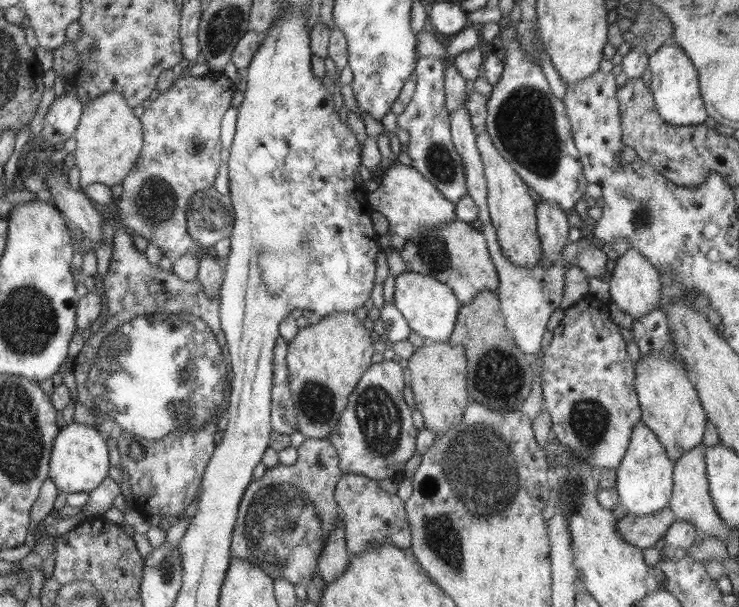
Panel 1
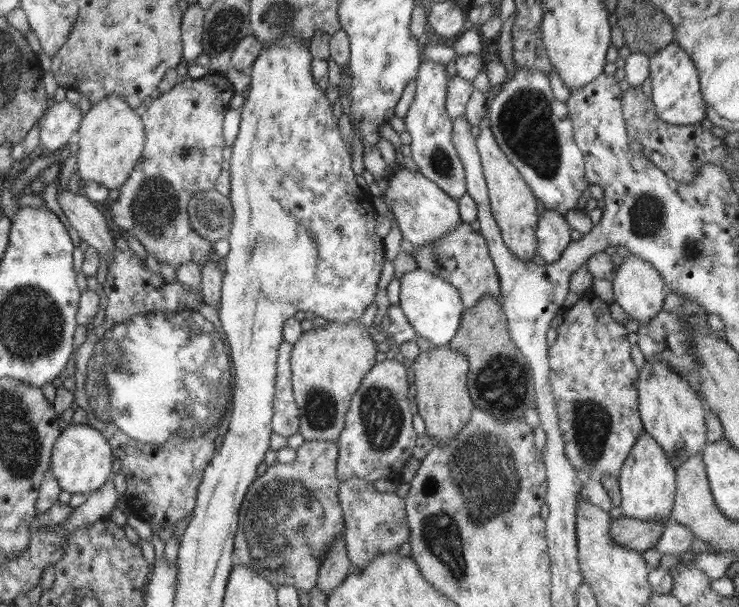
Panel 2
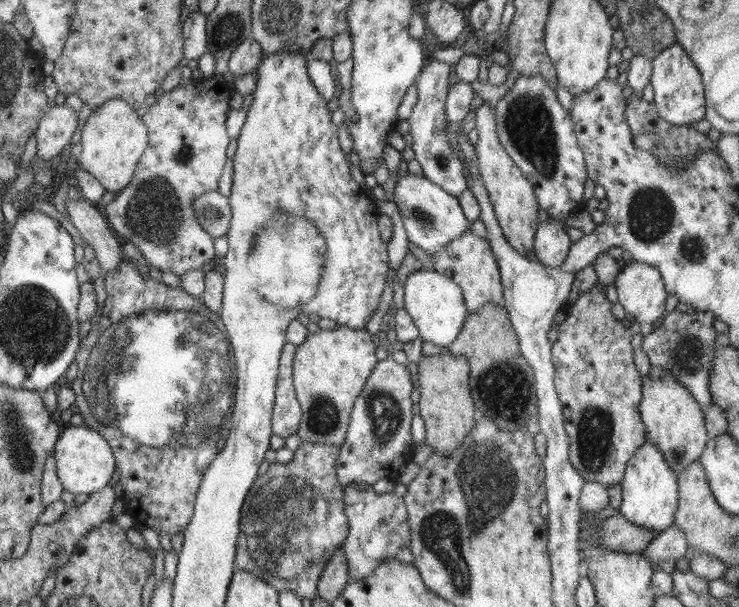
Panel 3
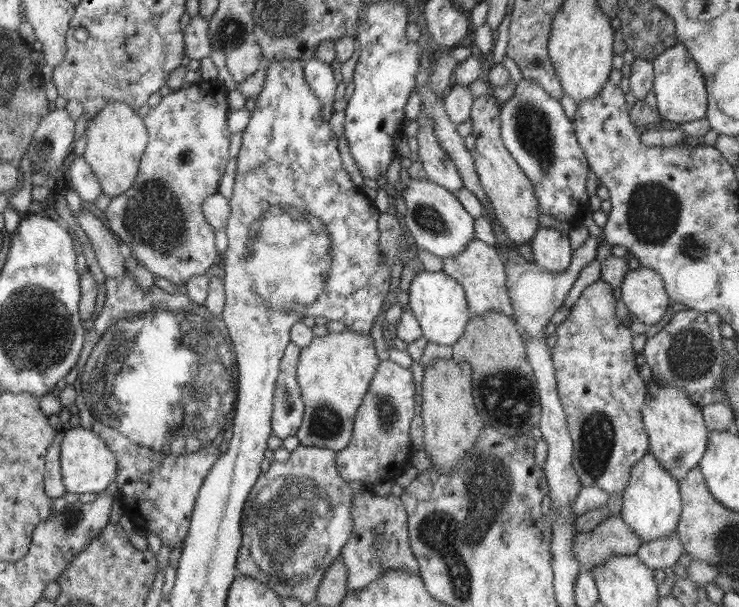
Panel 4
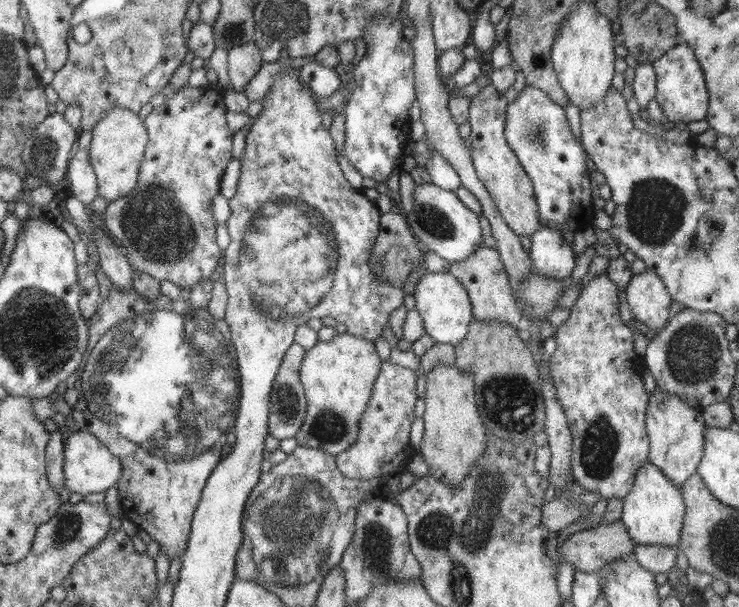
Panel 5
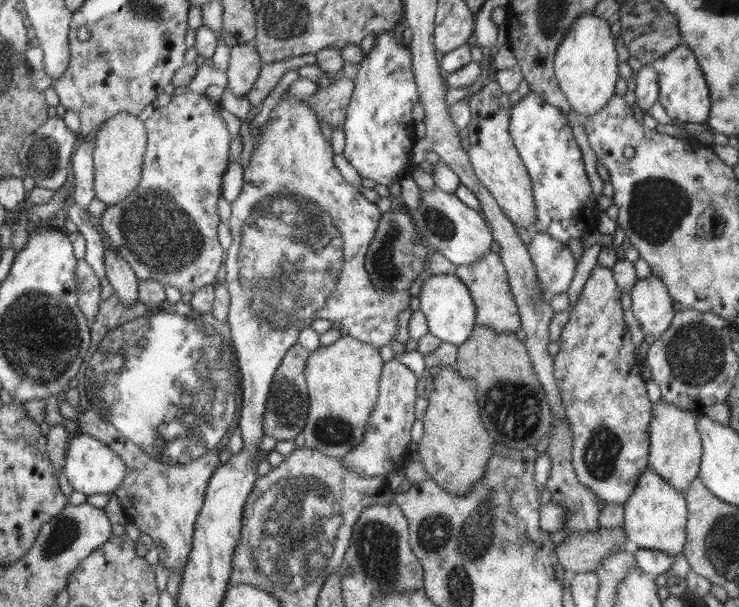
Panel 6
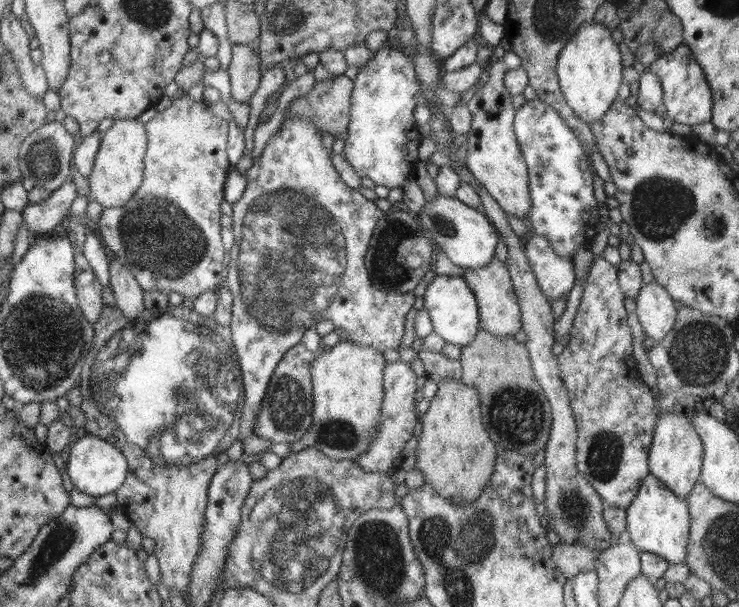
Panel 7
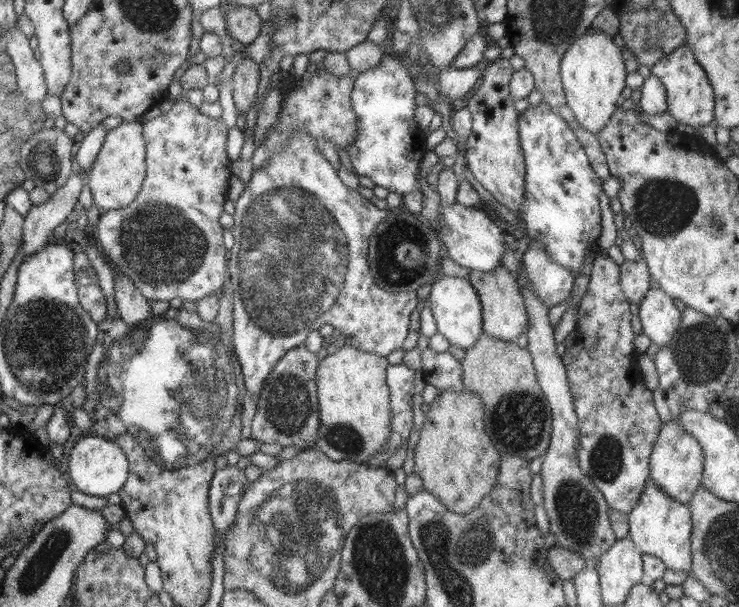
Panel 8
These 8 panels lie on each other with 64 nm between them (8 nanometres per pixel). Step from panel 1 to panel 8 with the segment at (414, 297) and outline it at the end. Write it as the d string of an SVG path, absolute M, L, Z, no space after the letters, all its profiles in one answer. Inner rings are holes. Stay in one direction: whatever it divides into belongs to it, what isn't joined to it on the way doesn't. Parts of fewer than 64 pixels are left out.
M439 276L434 280L426 301L434 315L437 332L444 335L451 344L462 349L470 348L484 333L482 324L482 303L476 289L464 277Z

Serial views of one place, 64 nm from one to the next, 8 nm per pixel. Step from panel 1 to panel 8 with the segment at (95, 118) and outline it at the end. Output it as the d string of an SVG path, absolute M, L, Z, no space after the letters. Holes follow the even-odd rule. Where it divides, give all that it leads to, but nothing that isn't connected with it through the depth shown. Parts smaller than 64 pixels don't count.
M140 120L123 121L119 126L106 133L102 148L89 171L88 186L98 209L102 212L118 210L130 206L136 200L145 180L145 154L146 143Z

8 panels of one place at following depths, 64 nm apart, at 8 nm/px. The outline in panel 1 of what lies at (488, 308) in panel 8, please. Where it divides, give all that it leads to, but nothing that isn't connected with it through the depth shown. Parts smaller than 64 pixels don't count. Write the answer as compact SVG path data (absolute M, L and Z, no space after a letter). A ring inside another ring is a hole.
M458 219L436 225L407 240L400 257L407 262L407 270L427 274L450 287L459 302L470 304L473 296L483 288L497 292L499 276L490 257L486 240L480 230Z

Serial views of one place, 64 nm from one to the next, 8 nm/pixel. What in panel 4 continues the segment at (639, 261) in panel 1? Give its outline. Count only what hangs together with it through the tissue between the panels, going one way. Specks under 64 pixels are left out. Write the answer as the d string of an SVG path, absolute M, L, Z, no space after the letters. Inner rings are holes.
M642 266L630 269L624 275L621 299L630 313L646 326L660 322L669 306L669 296L660 273Z

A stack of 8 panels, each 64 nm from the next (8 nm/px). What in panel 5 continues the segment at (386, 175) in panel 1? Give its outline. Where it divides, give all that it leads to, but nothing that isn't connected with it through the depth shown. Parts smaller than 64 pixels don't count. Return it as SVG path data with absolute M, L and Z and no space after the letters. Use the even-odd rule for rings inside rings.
M433 183L416 185L414 206L405 215L418 243L425 250L434 252L451 263L472 256L476 248L484 246L480 216L466 208L454 192L442 190Z

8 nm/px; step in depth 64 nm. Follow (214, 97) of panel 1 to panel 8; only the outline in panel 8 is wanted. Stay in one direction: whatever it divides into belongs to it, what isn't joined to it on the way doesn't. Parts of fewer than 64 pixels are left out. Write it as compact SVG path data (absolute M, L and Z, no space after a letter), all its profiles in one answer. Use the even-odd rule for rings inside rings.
M185 97L174 100L168 112L142 125L146 143L143 186L130 206L102 212L100 222L92 232L96 243L112 268L130 277L147 299L170 301L180 297L196 302L205 296L219 296L228 289L227 262L235 243L230 231L225 231L219 222L232 178L232 162L226 152L229 128L220 117L213 118L200 112Z

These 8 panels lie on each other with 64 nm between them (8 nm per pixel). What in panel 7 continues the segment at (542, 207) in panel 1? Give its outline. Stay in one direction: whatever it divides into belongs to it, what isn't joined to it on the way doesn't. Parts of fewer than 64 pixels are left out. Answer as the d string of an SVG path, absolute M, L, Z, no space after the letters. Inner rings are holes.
M532 235L524 254L547 302L552 304L553 300L566 299L575 283L573 264L567 258L556 256L550 242L542 236Z

